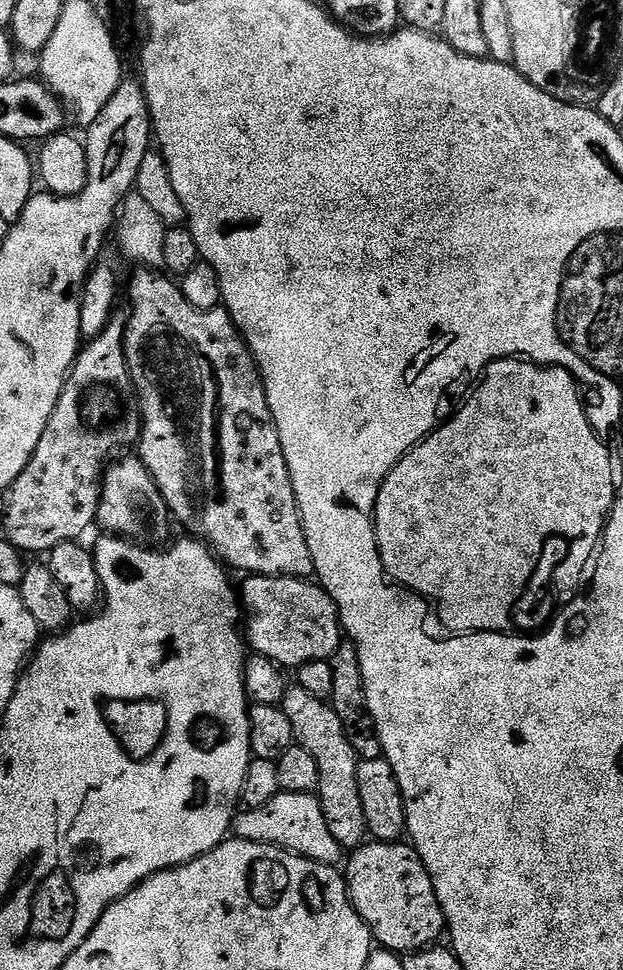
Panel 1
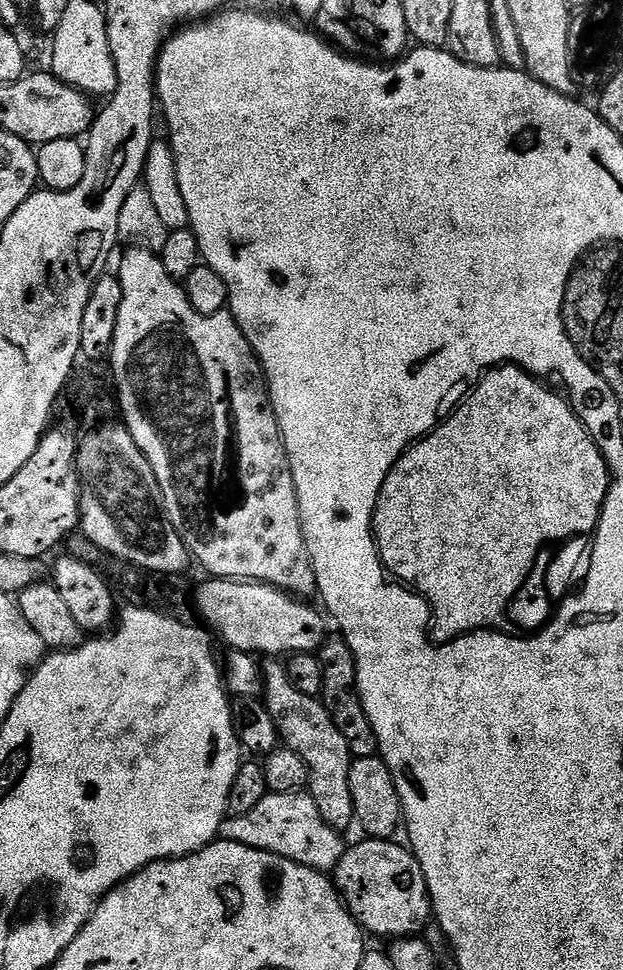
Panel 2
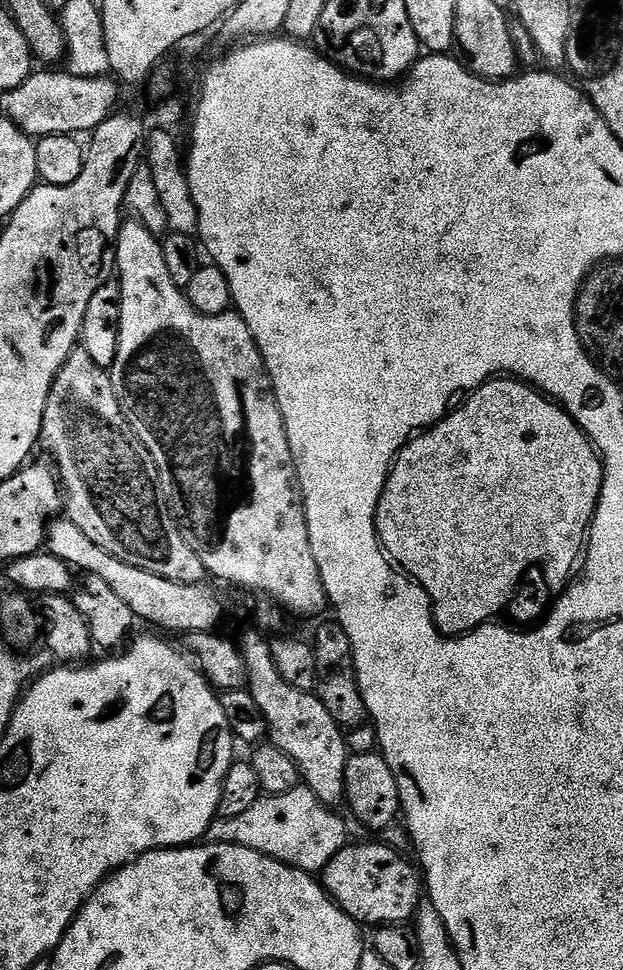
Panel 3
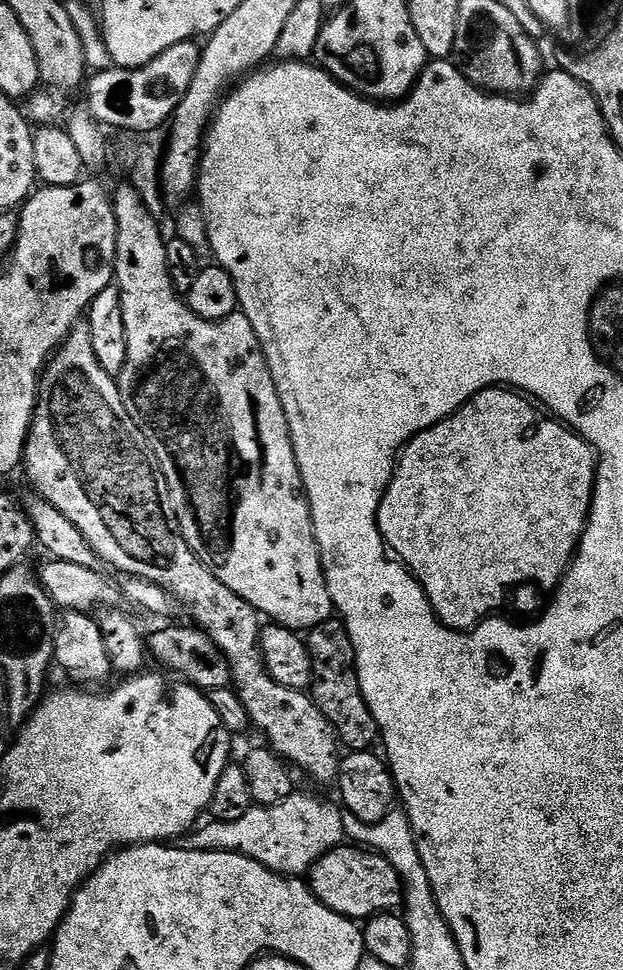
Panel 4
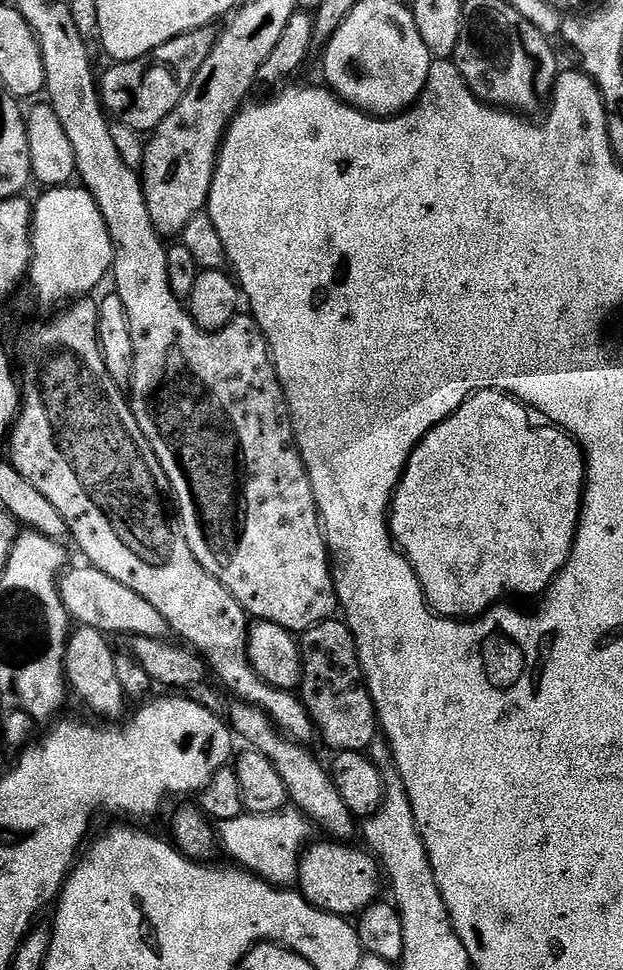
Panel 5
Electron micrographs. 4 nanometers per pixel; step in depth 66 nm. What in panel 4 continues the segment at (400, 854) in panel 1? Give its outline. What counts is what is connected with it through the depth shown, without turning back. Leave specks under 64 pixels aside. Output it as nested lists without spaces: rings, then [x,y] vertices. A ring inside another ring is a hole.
[[[339,846],[321,857],[310,871],[312,893],[330,910],[357,922],[366,922],[380,912],[399,909],[404,903],[404,889],[398,870],[385,856],[360,846]]]

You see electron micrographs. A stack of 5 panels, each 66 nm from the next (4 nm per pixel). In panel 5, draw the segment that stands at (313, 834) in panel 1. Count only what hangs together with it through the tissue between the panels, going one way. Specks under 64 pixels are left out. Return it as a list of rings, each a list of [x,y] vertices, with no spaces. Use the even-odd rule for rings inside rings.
[[[294,806],[273,815],[244,813],[216,824],[219,843],[235,859],[233,861],[276,887],[291,887],[299,879],[300,857],[311,841],[312,832],[314,828],[310,819]]]

